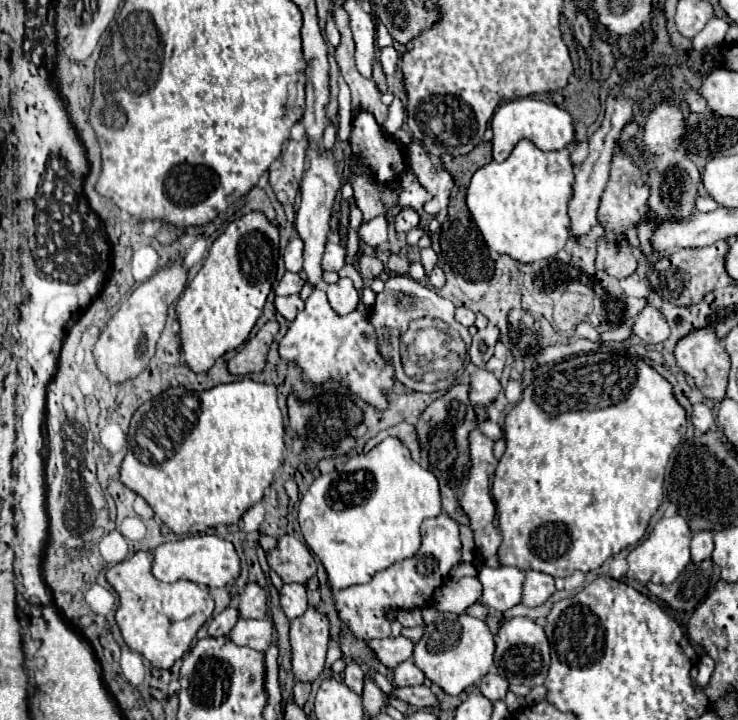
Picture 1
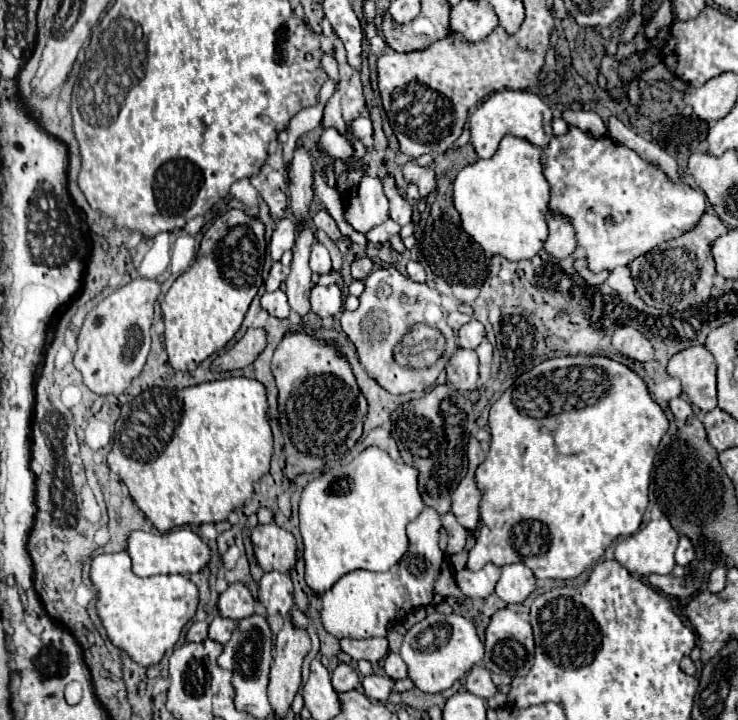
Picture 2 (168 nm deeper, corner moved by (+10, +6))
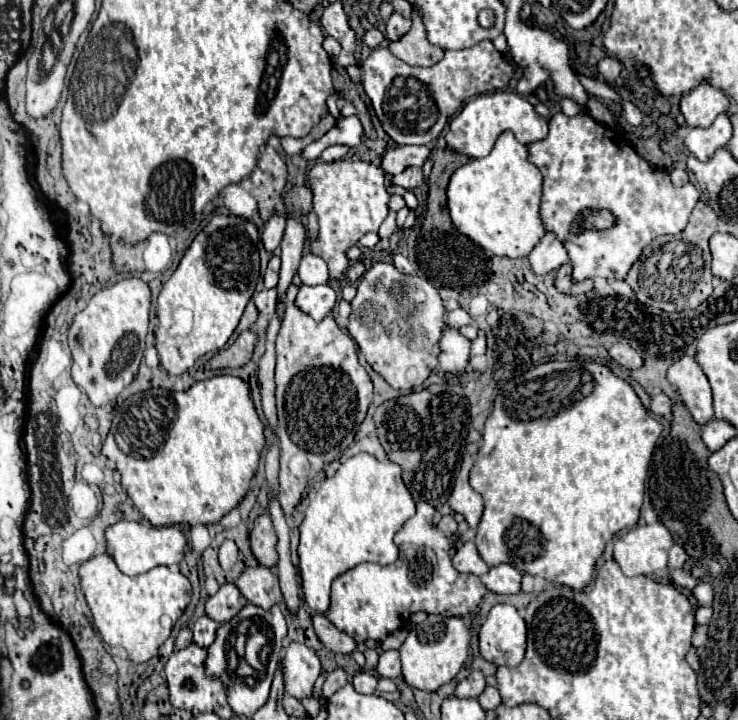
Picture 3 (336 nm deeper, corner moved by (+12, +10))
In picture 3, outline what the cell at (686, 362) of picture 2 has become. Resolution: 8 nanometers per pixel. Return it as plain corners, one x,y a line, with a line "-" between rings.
682,356
668,368
668,382
676,386
684,406
692,414
694,422
704,426
714,418
712,408
712,390
708,378
692,356

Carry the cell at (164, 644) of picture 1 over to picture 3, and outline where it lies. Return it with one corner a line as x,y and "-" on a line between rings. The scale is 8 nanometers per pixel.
108,554
86,560
80,570
80,586
92,612
92,622
108,646
120,646
126,656
140,664
156,656
160,644
170,636
172,626
182,616
192,598
190,580
168,566
156,566
138,576
126,576

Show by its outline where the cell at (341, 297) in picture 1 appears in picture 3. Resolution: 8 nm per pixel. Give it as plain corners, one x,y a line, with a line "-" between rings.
302,284
294,304
304,314
312,316
318,322
332,312
332,308
336,304
336,292
328,284
320,284
320,286
304,286

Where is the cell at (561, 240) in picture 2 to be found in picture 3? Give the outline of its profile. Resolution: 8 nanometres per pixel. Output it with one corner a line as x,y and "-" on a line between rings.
546,234
536,246
534,250
528,254
530,260
530,268
536,274
548,274
558,270
562,264
568,262
568,254
564,244
558,242
558,238
554,234

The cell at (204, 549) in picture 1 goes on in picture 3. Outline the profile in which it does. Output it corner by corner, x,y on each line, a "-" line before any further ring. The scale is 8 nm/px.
118,520
116,524
106,528
106,548
108,548
108,554
114,558
116,566
124,574
136,576
136,574
144,574
156,566
178,564
184,558
186,538
174,526
156,528
156,526
148,526
148,524
140,524
140,522

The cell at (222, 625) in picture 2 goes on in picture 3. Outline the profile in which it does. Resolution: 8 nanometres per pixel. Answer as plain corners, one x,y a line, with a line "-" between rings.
202,616
202,618
198,618
198,620
192,624
192,640
194,640
198,646
208,648
208,646
214,642
214,638
216,638
216,630
218,630
218,628
220,628
218,622
210,620
208,616

